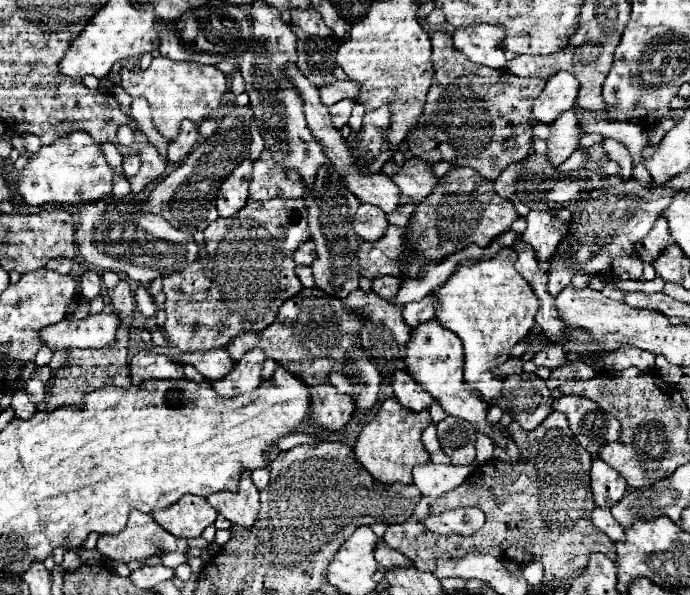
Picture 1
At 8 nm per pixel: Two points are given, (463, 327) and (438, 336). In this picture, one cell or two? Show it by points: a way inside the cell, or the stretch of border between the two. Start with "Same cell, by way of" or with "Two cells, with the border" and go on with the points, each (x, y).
Two cells, with the border (435, 318), (442, 324), (442, 327), (453, 331), (462, 340), (465, 384), (470, 389), (478, 391), (482, 399), (489, 403)

